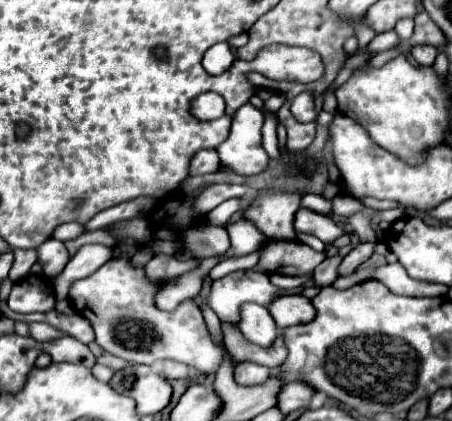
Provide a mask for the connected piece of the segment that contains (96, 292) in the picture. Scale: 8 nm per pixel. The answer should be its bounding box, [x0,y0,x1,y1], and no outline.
[68,259,220,373]

